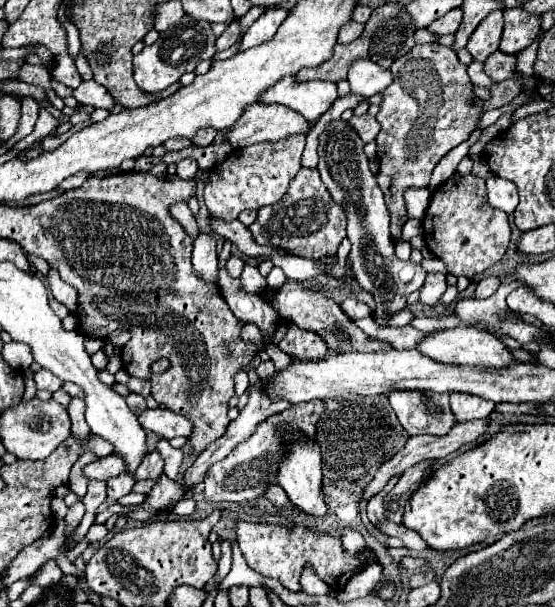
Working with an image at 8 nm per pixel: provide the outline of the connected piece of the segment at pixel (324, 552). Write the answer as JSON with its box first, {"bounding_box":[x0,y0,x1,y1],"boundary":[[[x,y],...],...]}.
{"bounding_box":[237,523,377,591],"boundary":[[[237,523],[237,543],[243,551],[243,557],[251,569],[255,569],[263,577],[277,579],[289,591],[301,591],[301,571],[305,563],[313,567],[317,577],[325,581],[331,589],[343,589],[345,583],[367,569],[371,563],[377,563],[377,557],[371,549],[363,549],[357,555],[347,553],[341,547],[341,539],[331,537],[327,533],[319,533],[311,527],[279,527],[279,525],[263,525],[263,523]]]}

